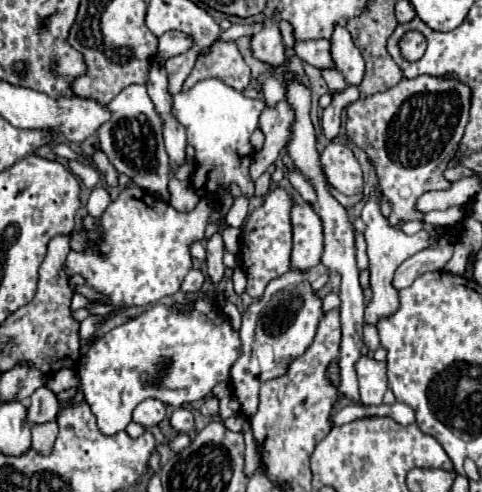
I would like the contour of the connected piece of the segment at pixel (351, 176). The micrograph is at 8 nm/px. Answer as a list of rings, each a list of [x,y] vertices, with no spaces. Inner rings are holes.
[[[332,140],[320,154],[320,166],[326,182],[338,192],[346,196],[362,192],[362,168],[346,144]]]

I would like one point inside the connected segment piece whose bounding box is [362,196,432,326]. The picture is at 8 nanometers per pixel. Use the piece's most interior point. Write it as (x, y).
(388, 247)

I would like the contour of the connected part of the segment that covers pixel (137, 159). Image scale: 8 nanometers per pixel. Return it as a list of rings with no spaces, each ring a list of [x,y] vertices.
[[[132,84],[124,88],[110,104],[108,110],[112,112],[112,120],[108,124],[100,126],[98,140],[102,152],[110,158],[112,166],[120,172],[126,174],[128,178],[134,180],[136,186],[142,190],[150,192],[152,196],[162,198],[164,202],[170,200],[168,192],[168,180],[170,180],[170,158],[164,150],[162,142],[162,128],[160,128],[160,118],[156,116],[154,104],[148,96],[146,86],[142,84]]]

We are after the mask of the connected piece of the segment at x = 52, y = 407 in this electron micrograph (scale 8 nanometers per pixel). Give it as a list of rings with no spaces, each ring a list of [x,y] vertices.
[[[46,386],[38,388],[32,398],[30,398],[30,406],[28,406],[28,424],[46,424],[56,420],[60,404],[56,404],[56,394],[52,394]]]

